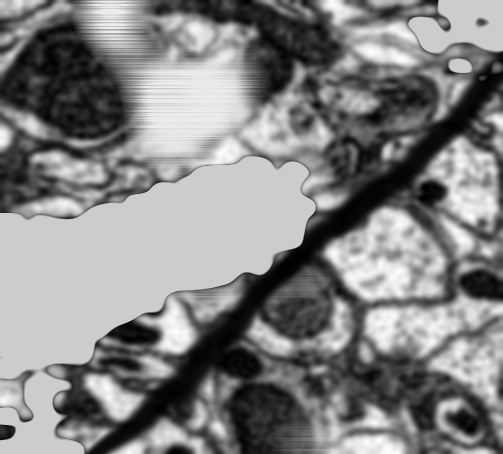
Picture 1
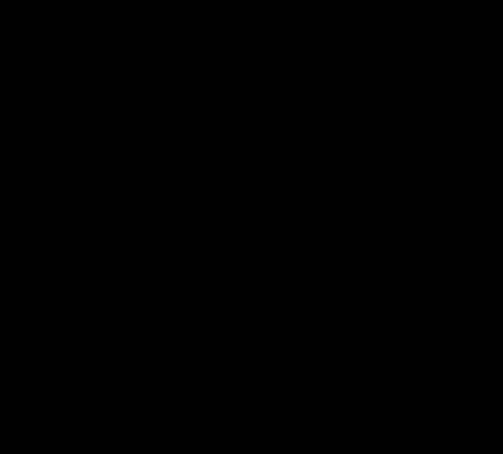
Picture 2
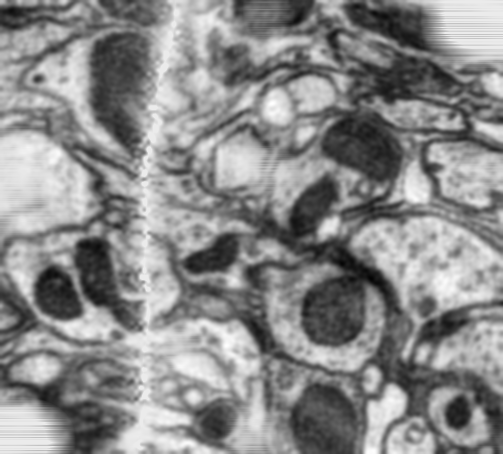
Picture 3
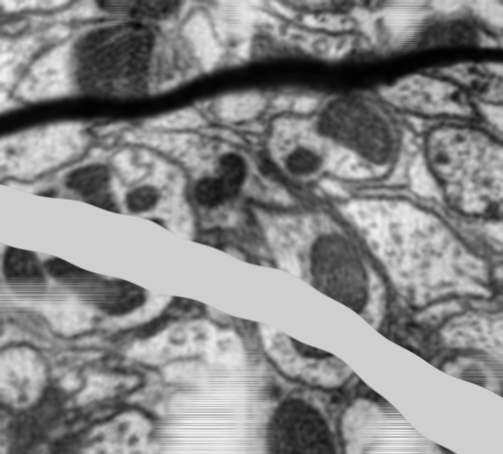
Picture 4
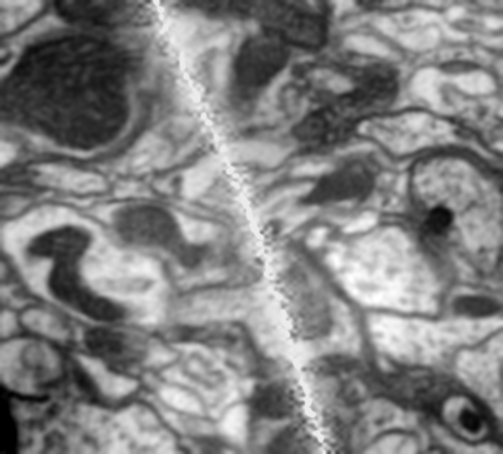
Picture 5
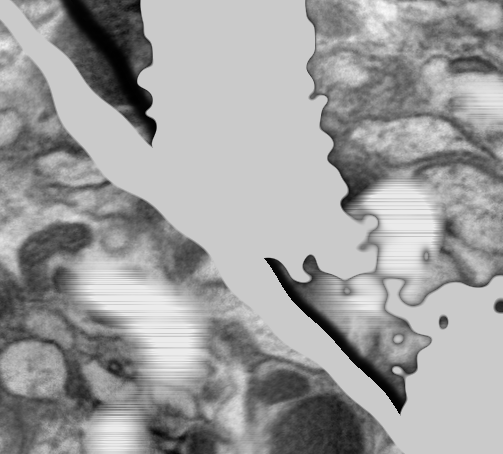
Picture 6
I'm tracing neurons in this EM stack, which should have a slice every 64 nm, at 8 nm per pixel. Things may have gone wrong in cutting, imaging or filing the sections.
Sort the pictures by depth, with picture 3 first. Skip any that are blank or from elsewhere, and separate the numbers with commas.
3, 4, 6, 1, 5

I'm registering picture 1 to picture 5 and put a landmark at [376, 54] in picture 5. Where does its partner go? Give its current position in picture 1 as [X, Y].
[402, 65]

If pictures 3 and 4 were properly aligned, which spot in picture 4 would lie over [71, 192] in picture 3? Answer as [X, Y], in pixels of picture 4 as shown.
[75, 129]

